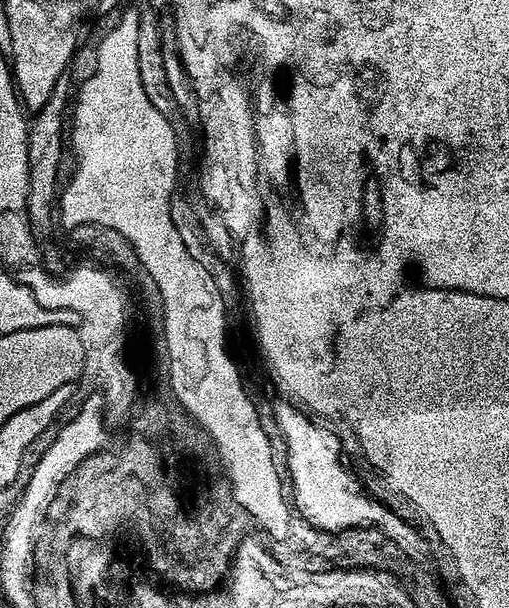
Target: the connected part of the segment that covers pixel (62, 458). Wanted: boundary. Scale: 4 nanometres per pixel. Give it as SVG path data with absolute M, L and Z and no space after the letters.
M96 390L81 402L80 412L69 423L62 425L55 435L55 440L45 452L39 464L33 469L29 482L24 486L22 501L29 512L33 512L35 524L42 521L49 508L50 501L56 495L57 488L74 472L87 452L105 440L103 428L105 398L102 391Z

